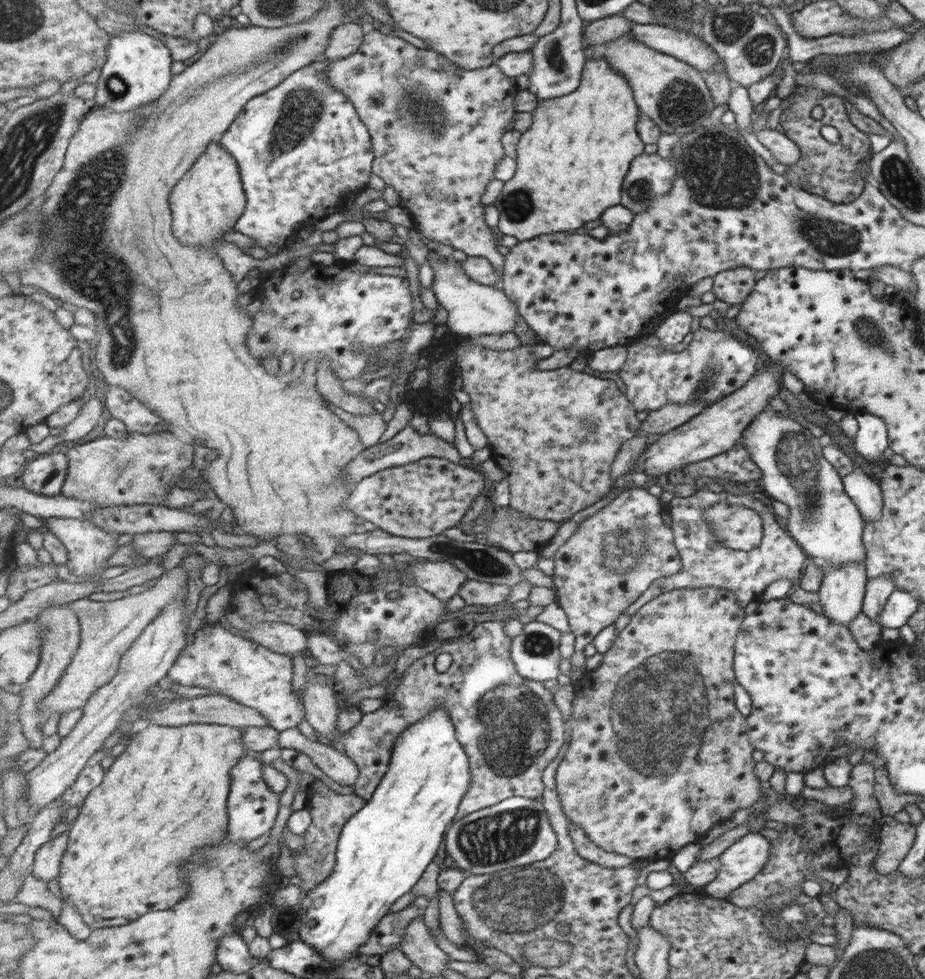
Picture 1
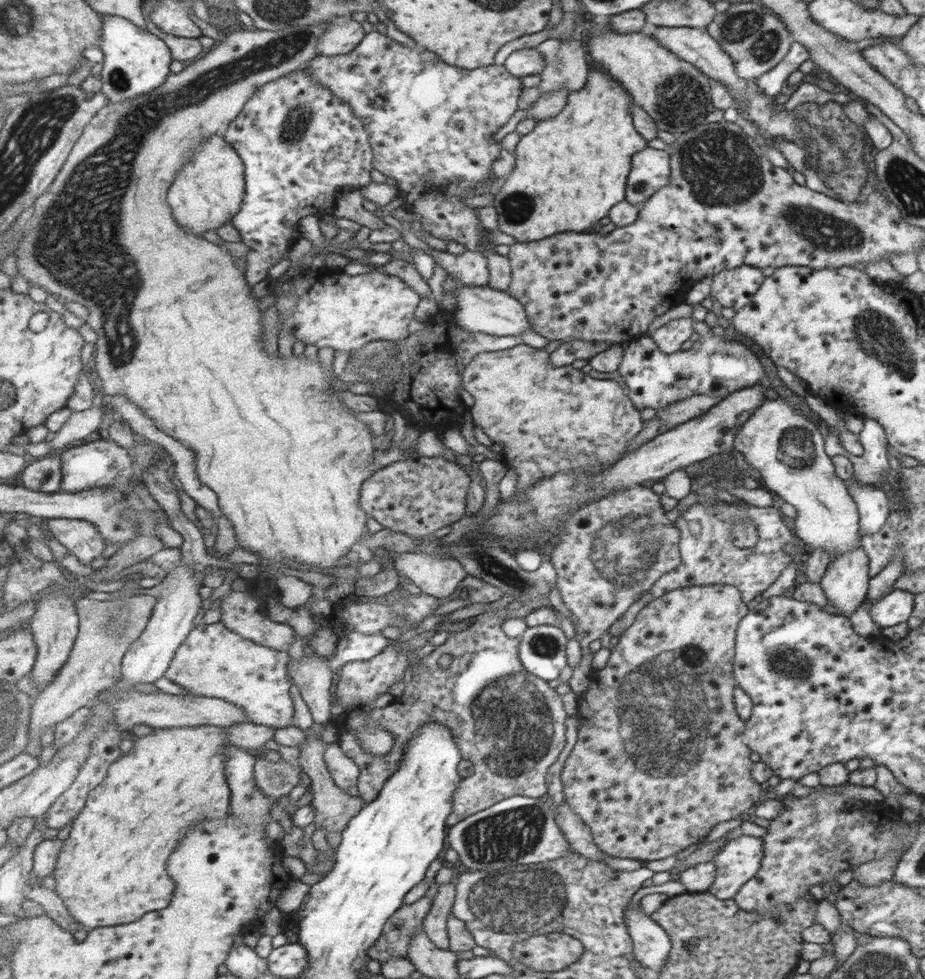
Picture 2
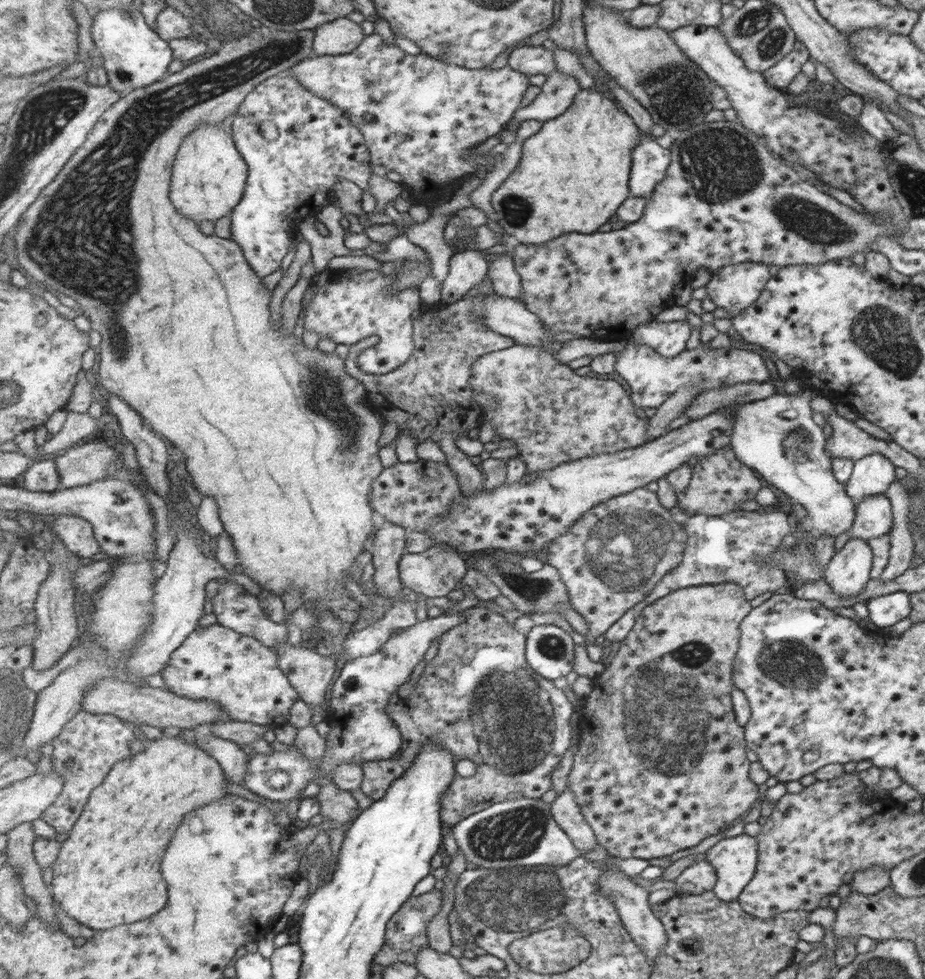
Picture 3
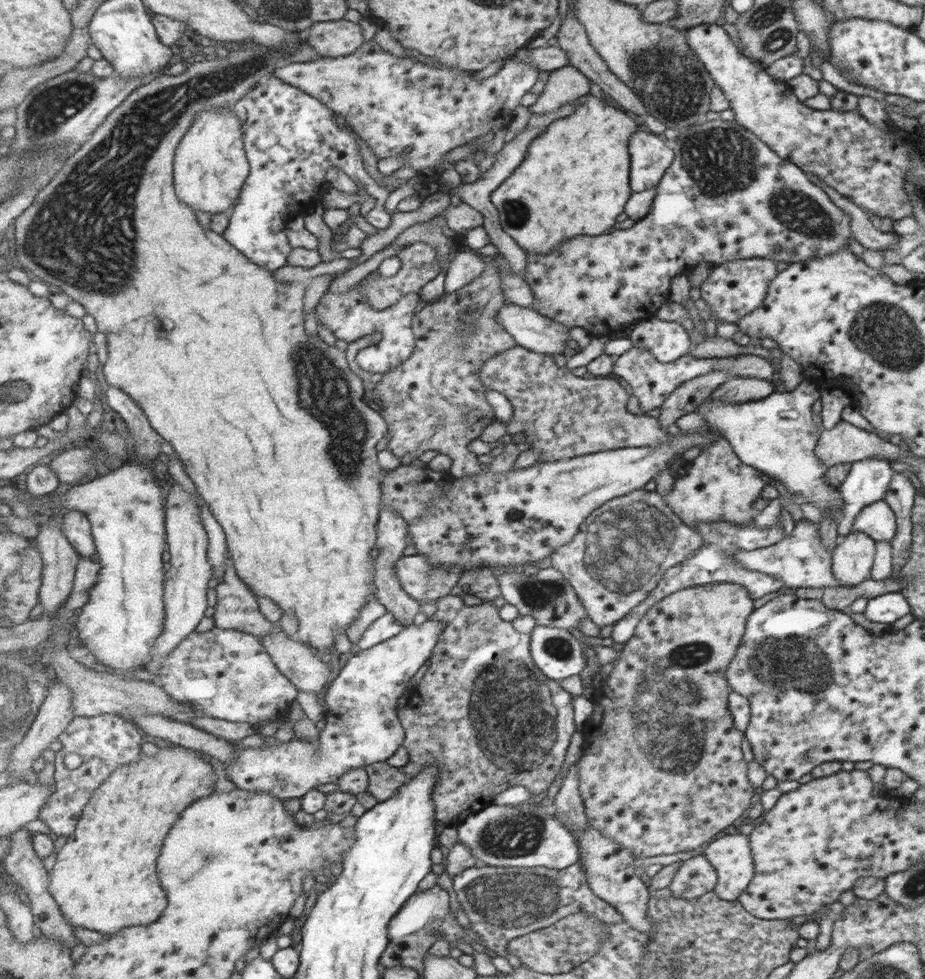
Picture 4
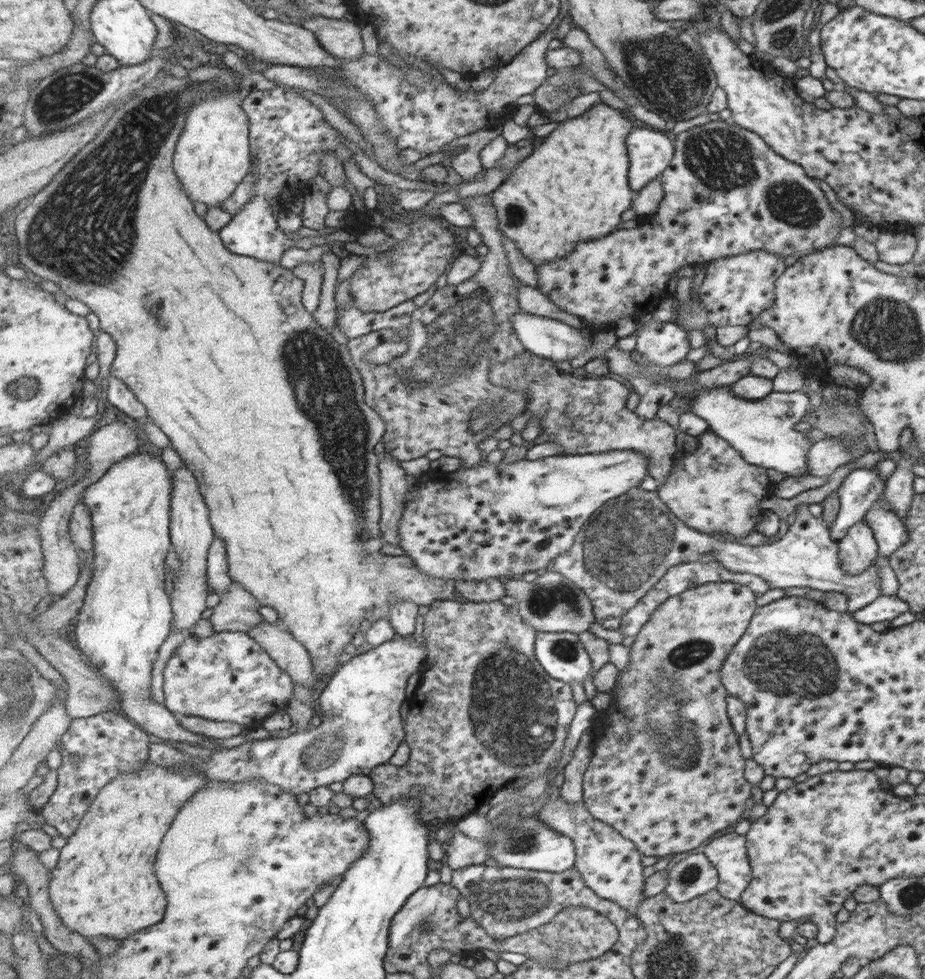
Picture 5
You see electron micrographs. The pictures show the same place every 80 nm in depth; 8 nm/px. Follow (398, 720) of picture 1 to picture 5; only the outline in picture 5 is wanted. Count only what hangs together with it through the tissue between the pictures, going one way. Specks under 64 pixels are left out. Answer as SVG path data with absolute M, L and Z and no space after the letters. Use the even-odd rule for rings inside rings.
M436 600L424 617L424 640L427 641L428 658L422 669L421 680L415 688L415 693L409 701L409 710L403 720L405 728L405 744L410 749L408 761L402 766L394 766L389 763L382 764L380 767L367 772L374 782L373 794L377 796L381 803L391 804L399 799L417 799L422 804L422 819L429 822L435 818L461 818L461 802L465 814L469 810L475 810L477 804L483 800L491 798L489 794L505 788L506 784L517 780L523 776L531 778L545 776L552 777L557 771L562 770L566 761L563 760L563 753L568 741L570 726L578 711L578 705L573 700L573 692L569 683L553 678L536 657L536 641L539 631L527 623L520 615L517 606L506 606L500 601L476 603L468 601L465 603L457 600Z

